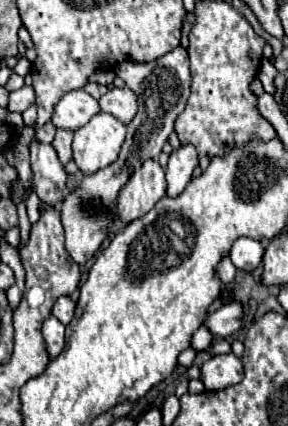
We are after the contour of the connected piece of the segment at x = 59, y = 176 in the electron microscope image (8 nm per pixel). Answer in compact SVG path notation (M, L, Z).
M37 138L29 144L31 152L31 170L35 180L35 192L41 198L41 202L57 204L65 198L65 180L67 172L63 170L57 152L53 146L39 142Z

